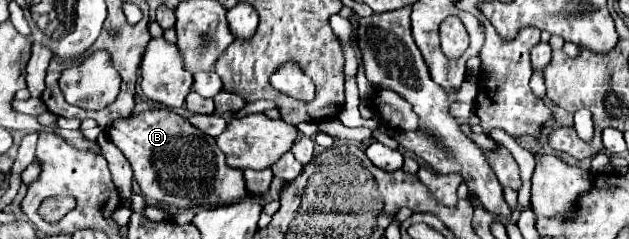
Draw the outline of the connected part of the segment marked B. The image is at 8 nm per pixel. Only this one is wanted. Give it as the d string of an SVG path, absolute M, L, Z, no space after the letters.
M170 108L146 110L138 116L122 118L108 128L108 136L124 152L134 170L134 178L150 202L162 202L176 208L212 208L238 202L248 194L248 190L244 190L242 170L226 166L224 154L214 138L192 128L186 118Z

